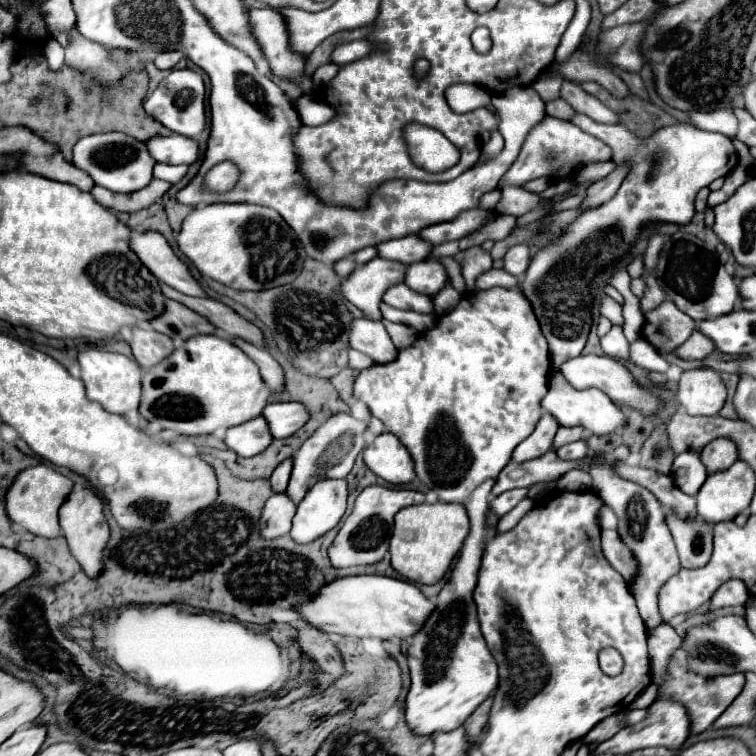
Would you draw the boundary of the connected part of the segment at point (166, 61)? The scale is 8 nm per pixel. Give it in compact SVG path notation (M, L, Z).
M162 52L162 54L156 56L154 64L156 64L160 70L172 70L182 56L184 56L182 52Z

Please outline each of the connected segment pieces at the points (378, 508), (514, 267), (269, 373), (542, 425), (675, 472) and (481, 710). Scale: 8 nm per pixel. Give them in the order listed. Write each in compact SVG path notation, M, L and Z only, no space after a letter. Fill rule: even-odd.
M368 486L360 492L356 498L352 514L344 520L344 526L340 528L336 540L332 542L328 554L330 560L336 568L346 568L346 566L360 566L360 564L376 564L384 558L388 552L392 528L394 528L394 516L406 506L412 504L422 504L424 494L416 490L394 490L386 486Z
M518 244L518 246L508 248L508 252L504 256L504 270L506 272L520 276L520 274L524 274L528 264L530 264L530 248L526 244Z
M234 340L240 348L244 348L244 352L260 366L260 372L262 372L262 378L264 382L274 390L274 392L282 392L284 386L286 386L286 374L282 370L282 366L262 348L256 348L248 342L242 342L242 340Z
M544 414L540 418L536 430L516 446L512 460L522 463L545 454L552 448L552 440L554 440L558 428L560 428L560 424L556 422L556 418L552 418L552 414Z
M694 450L682 452L674 458L672 464L672 478L676 482L676 486L680 490L684 490L684 494L688 496L696 496L698 490L702 488L704 480L706 480L706 468L700 462L700 454L696 454Z
M492 694L466 718L466 722L464 722L464 728L466 728L466 734L470 736L470 740L472 742L476 742L478 740L478 736L482 734L482 728L484 728L484 724L486 724L486 720L484 720L484 716L488 714L488 710L490 710L490 706L492 706Z

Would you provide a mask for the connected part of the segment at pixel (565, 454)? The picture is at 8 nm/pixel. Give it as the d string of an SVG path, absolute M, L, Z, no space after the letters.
M578 440L578 442L572 442L572 444L566 444L566 446L558 448L556 454L562 460L580 460L588 454L588 444L584 440Z

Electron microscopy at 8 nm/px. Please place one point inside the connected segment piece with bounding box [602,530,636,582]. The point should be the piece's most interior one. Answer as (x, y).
(617, 554)

